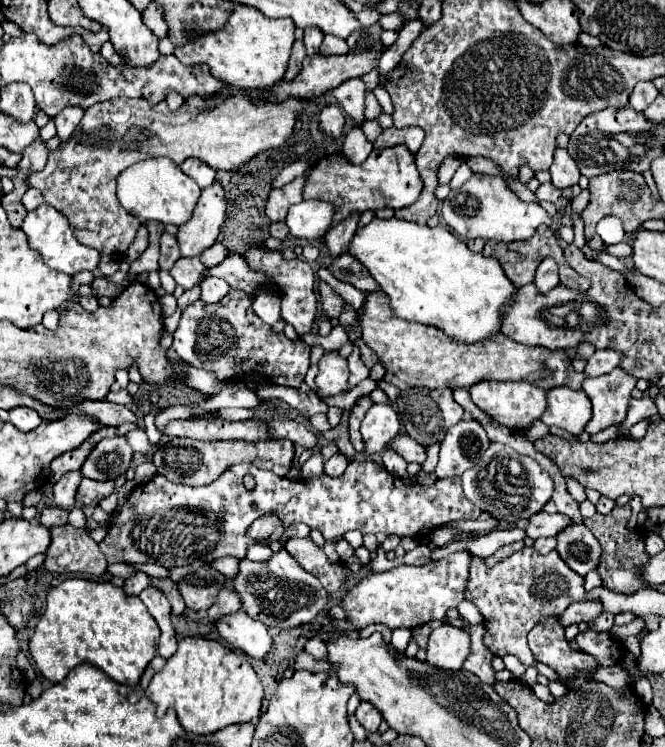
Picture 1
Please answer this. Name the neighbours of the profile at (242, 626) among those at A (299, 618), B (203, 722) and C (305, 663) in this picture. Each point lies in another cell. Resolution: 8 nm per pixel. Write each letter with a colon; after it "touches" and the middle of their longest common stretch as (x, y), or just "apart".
A: touches (253, 618)
B: touches (237, 650)
C: apart

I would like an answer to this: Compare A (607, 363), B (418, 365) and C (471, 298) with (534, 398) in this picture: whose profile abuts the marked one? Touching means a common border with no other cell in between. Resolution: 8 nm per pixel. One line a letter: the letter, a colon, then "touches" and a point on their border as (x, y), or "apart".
A: apart
B: touches (509, 380)
C: apart

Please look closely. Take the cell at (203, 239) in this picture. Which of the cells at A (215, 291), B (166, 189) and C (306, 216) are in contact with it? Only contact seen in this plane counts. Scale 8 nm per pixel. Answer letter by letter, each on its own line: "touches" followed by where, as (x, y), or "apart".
A: apart
B: touches (193, 210)
C: apart

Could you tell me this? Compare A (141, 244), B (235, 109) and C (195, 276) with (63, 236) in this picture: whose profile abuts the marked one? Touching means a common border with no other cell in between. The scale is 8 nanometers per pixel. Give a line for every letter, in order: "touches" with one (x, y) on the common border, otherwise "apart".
A: apart
B: touches (72, 229)
C: apart

